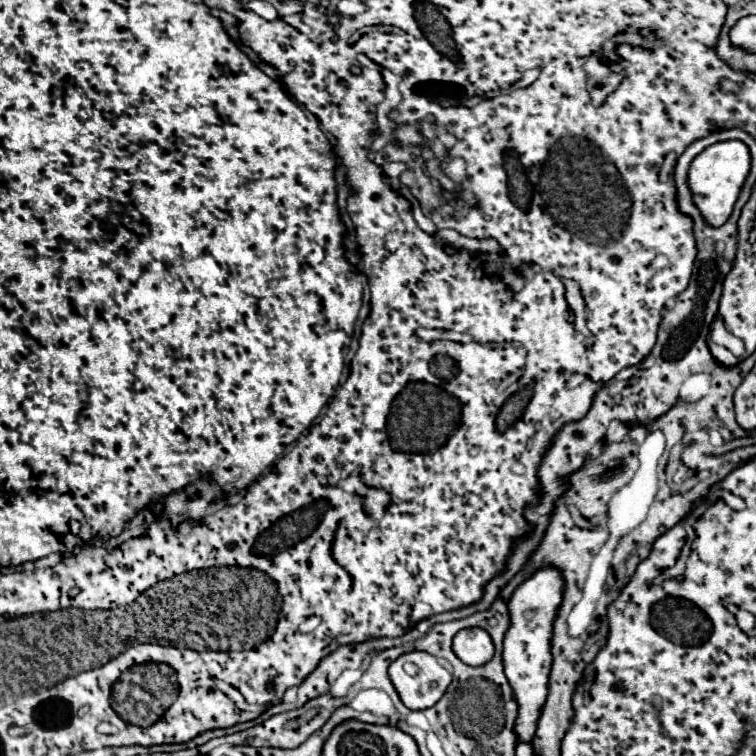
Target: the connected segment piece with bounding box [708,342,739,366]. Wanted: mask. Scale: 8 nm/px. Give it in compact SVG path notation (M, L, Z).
M709 342L708 346L709 350L711 350L711 354L713 354L721 364L725 364L725 366L733 366L733 364L739 362L739 358L733 356L725 346L719 346L719 344L715 344L715 342Z

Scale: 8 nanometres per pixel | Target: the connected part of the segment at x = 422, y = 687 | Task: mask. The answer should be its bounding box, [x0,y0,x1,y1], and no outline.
[389,652,453,710]

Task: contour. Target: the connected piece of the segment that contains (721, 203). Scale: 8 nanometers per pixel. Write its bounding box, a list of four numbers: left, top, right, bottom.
[689,140,751,226]

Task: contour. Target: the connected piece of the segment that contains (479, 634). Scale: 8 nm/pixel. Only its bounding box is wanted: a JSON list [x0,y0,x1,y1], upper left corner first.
[453,628,493,666]

